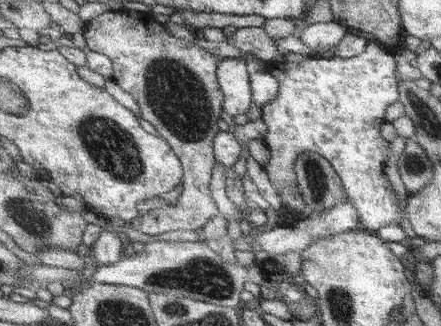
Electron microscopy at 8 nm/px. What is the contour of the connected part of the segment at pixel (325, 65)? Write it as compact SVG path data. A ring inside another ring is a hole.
M372 41L368 42L364 52L350 58L334 55L321 58L312 54L302 61L271 61L266 65L267 71L279 78L280 93L272 103L263 106L262 109L261 118L268 128L264 140L271 150L271 159L263 168L283 205L299 212L305 210L304 199L293 193L293 188L300 186L295 162L299 155L305 152L319 152L333 164L335 171L338 171L346 194L351 197L351 202L361 214L362 229L377 233L387 225L400 222L403 216L408 217L405 207L407 200L402 202L398 199L383 171L389 158L390 141L381 136L381 127L387 122L387 109L400 100L400 78L397 78L397 61L394 54L377 41Z

